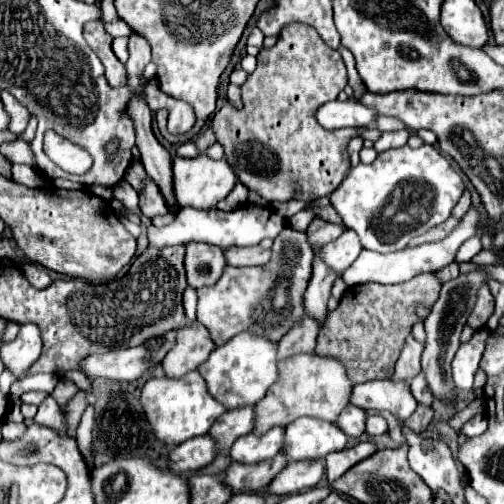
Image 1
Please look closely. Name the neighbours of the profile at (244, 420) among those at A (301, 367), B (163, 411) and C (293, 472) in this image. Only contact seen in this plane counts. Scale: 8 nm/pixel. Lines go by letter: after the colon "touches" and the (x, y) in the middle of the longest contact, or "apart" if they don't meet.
A: touches (254, 418)
B: touches (215, 420)
C: apart

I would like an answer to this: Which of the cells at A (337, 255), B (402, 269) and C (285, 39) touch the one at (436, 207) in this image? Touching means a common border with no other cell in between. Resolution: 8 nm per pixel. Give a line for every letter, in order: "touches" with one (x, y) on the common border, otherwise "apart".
A: touches (357, 235)
B: touches (385, 253)
C: touches (341, 181)

